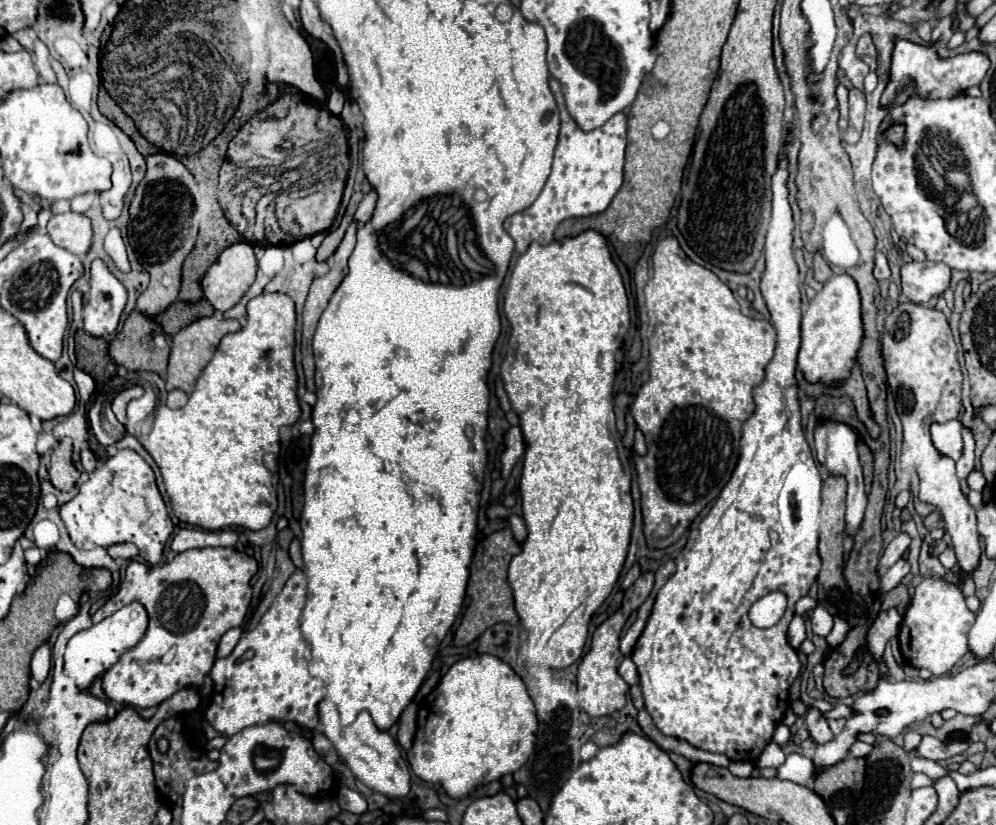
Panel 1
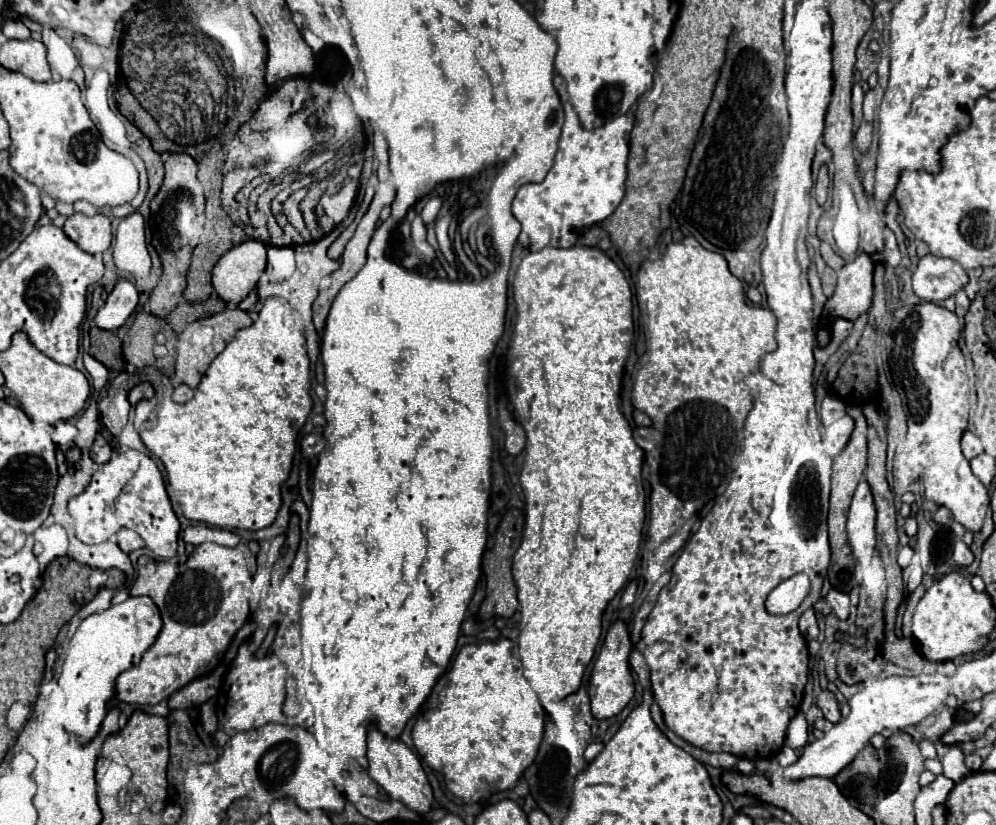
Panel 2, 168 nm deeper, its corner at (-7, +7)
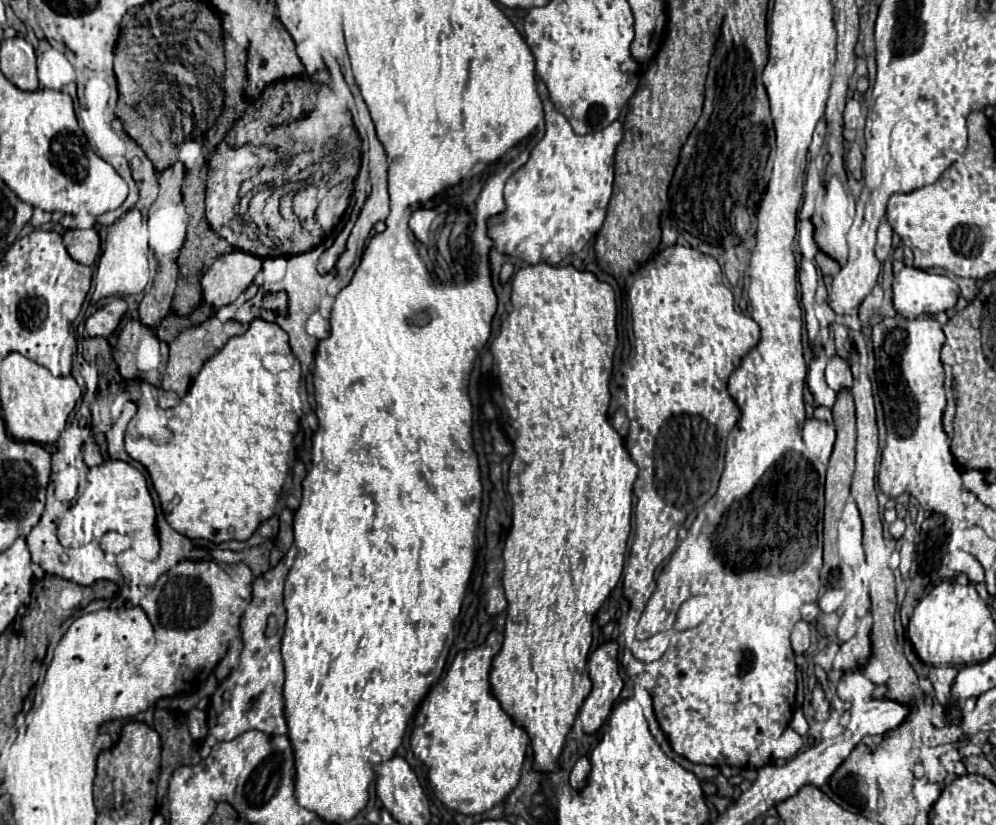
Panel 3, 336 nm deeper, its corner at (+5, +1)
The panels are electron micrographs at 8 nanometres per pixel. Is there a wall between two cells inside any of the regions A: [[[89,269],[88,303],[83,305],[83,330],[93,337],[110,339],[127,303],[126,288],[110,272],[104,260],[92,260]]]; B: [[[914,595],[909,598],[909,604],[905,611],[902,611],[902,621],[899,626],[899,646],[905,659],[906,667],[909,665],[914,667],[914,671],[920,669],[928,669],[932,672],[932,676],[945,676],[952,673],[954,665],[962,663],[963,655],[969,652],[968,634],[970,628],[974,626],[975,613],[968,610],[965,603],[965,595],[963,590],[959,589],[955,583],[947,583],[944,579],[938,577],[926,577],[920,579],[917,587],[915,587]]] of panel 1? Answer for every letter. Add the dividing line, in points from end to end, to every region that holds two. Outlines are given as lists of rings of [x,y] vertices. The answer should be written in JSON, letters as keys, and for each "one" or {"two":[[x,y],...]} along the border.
{"A":"one","B":"one"}

